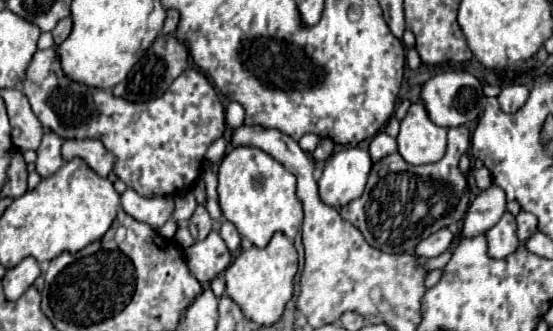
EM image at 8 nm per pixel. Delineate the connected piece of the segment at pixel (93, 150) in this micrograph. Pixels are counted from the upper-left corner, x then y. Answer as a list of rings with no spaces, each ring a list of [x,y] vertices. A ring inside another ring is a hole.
[[[66,140],[62,146],[62,158],[82,158],[96,174],[106,178],[114,168],[114,156],[104,150],[104,144],[100,140]]]

